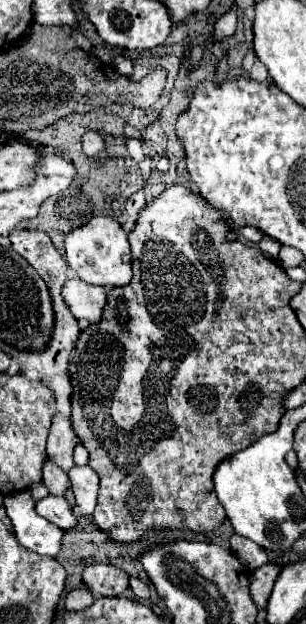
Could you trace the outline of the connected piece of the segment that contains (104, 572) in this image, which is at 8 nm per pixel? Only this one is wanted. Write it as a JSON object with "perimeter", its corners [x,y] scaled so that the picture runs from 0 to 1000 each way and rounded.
{"perimeter":[[[301,904],[275,913],[275,936],[301,952],[327,955],[392,955],[418,942],[425,923],[366,904]]]}

